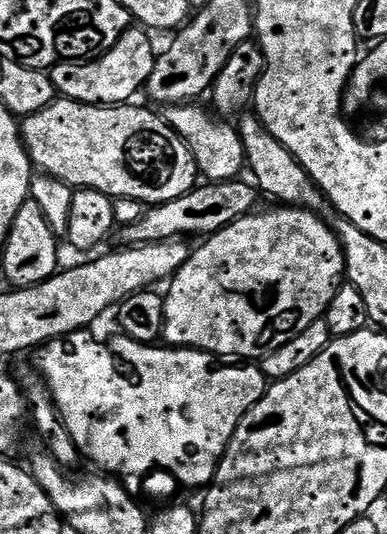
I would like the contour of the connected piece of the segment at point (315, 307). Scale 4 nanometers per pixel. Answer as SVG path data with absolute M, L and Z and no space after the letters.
M272 207L269 213L253 212L247 217L240 217L234 223L230 223L225 229L211 234L207 239L201 240L200 245L191 250L182 263L182 267L167 282L168 293L163 294L164 299L164 327L162 330L162 341L165 346L179 347L181 349L200 349L203 353L214 353L221 359L243 359L252 363L264 357L270 351L278 351L282 343L290 343L294 335L302 335L310 323L321 320L325 311L330 307L330 299L340 289L344 272L344 246L340 244L340 238L336 236L331 224L323 221L320 215L313 210L301 209L299 207Z

